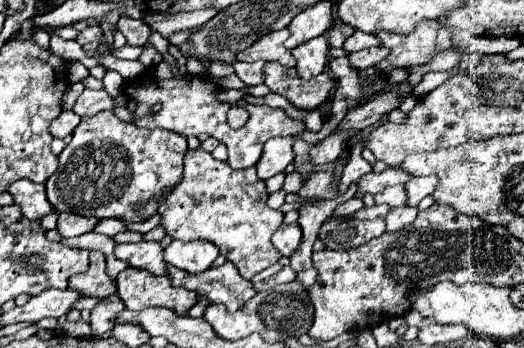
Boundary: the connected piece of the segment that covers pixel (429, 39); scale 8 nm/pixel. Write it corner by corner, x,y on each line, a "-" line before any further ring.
423,21
409,35
397,35
387,31
377,33
381,45
391,51
377,67
387,71
395,67
415,67
415,65
431,63
431,59
437,53
435,39
439,29
441,29
439,21

